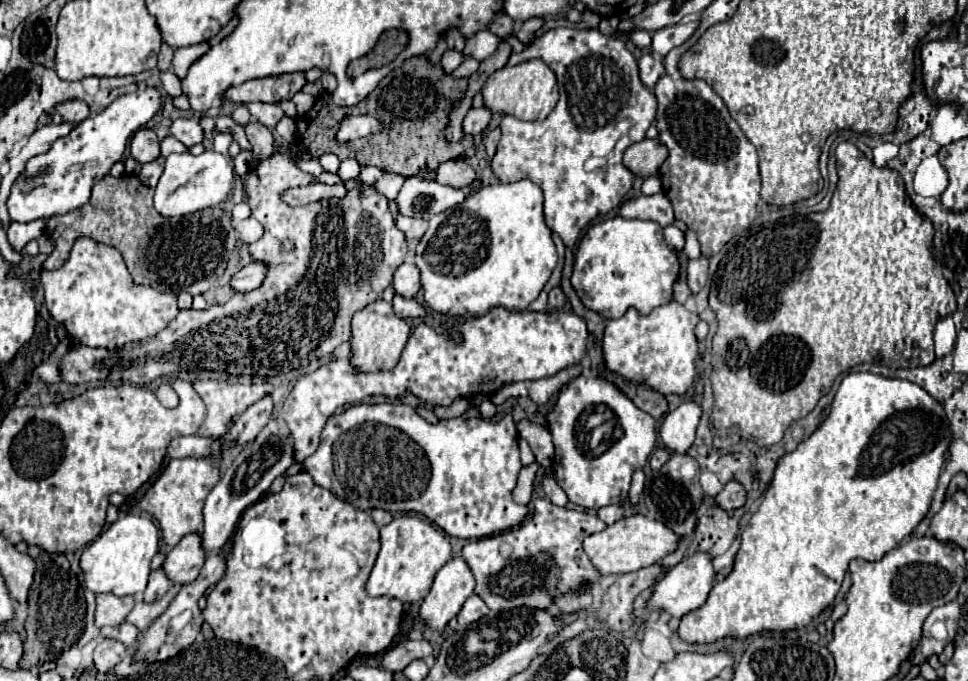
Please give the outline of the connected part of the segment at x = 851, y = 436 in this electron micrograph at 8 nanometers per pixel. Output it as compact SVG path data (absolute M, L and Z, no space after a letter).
M850 372L842 380L842 384L836 392L836 398L832 402L832 410L830 410L828 418L822 422L822 426L810 438L800 442L794 452L786 454L778 462L772 484L770 484L768 492L764 494L764 500L760 502L758 510L750 516L748 524L742 530L740 548L738 548L738 554L734 558L732 572L724 578L724 582L714 584L714 588L710 590L704 606L688 612L680 620L678 636L682 640L686 640L688 644L712 644L712 642L716 642L720 638L726 638L726 636L746 640L748 636L758 634L758 632L786 632L786 630L798 630L798 628L808 626L814 618L818 618L834 602L834 598L836 598L836 594L842 586L842 580L844 580L844 574L848 570L850 560L854 560L854 558L880 560L888 550L896 548L902 538L912 534L912 530L926 516L930 504L932 504L932 496L934 496L934 490L938 486L938 478L940 478L940 472L942 472L942 466L944 466L944 454L946 454L948 446L950 446L950 428L948 428L944 408L924 388L920 388L914 382L908 382L908 380L884 378L884 376L870 374L870 372L866 372L866 374Z

